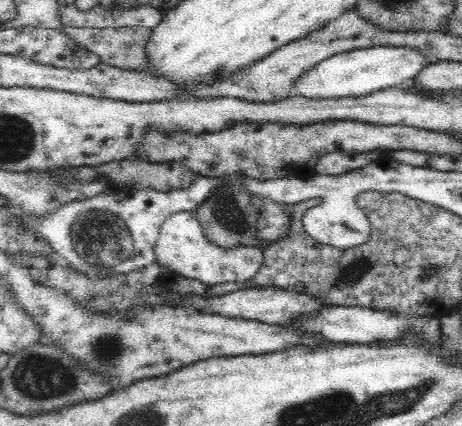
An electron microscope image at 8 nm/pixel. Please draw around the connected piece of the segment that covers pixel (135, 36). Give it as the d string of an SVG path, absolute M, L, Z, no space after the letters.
M142 26L117 28L64 27L70 39L95 53L102 63L124 69L146 69L144 44L150 30Z

